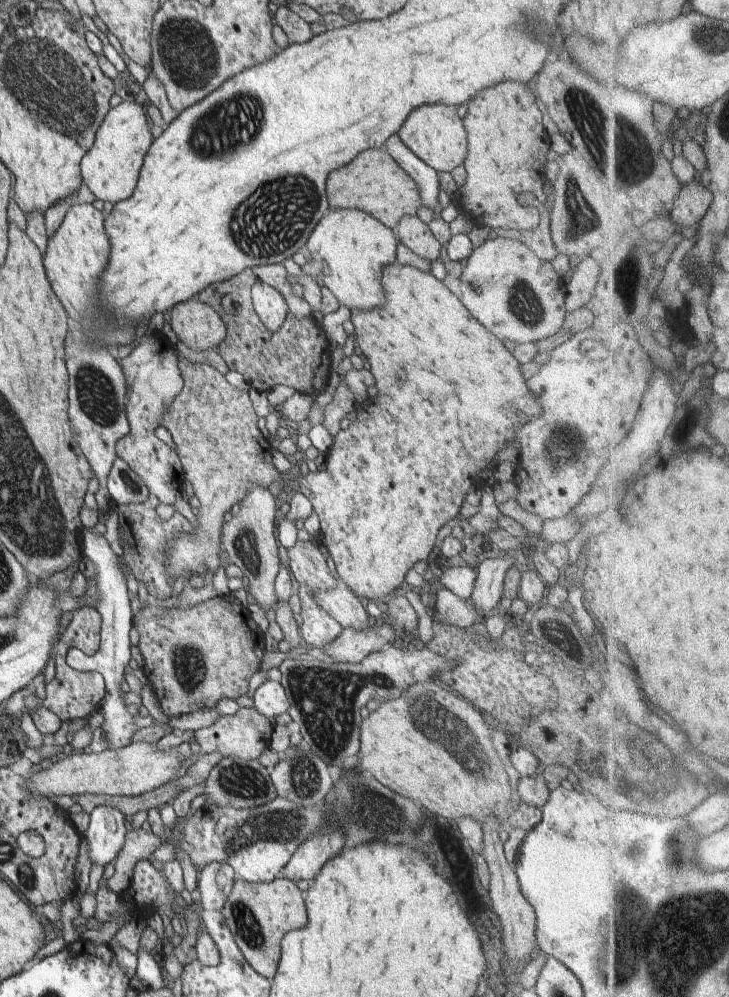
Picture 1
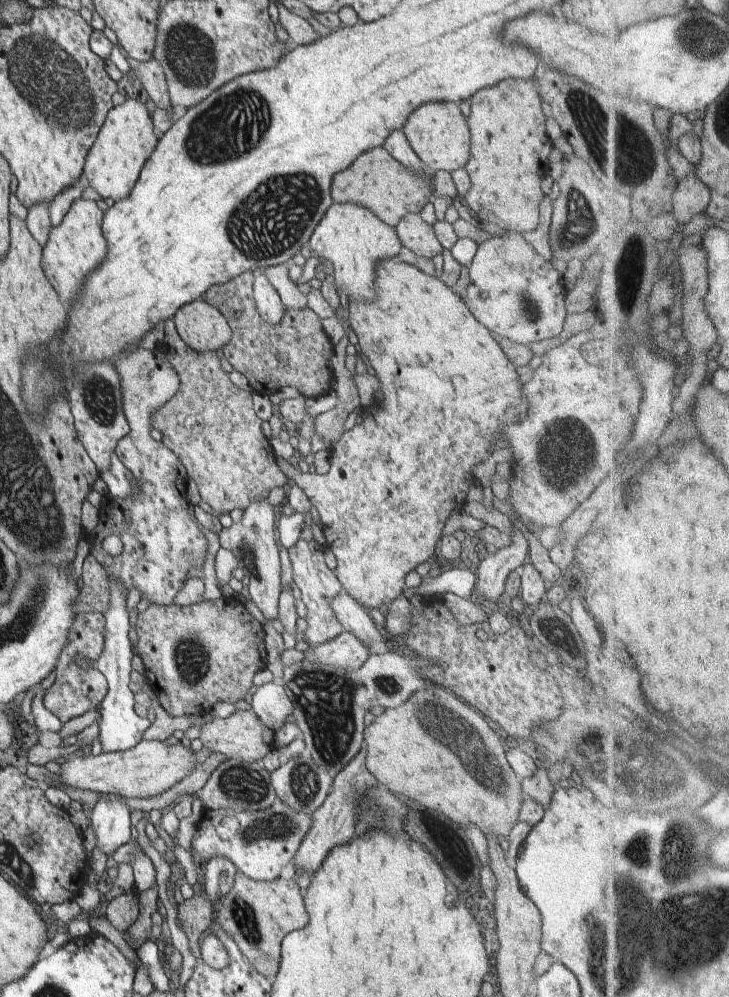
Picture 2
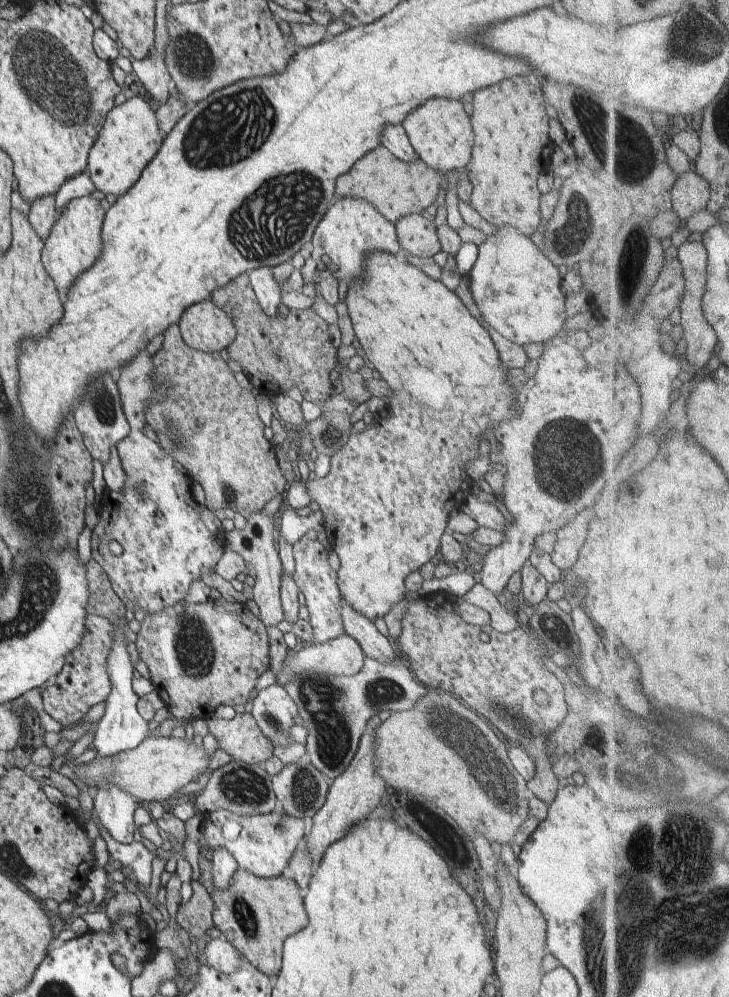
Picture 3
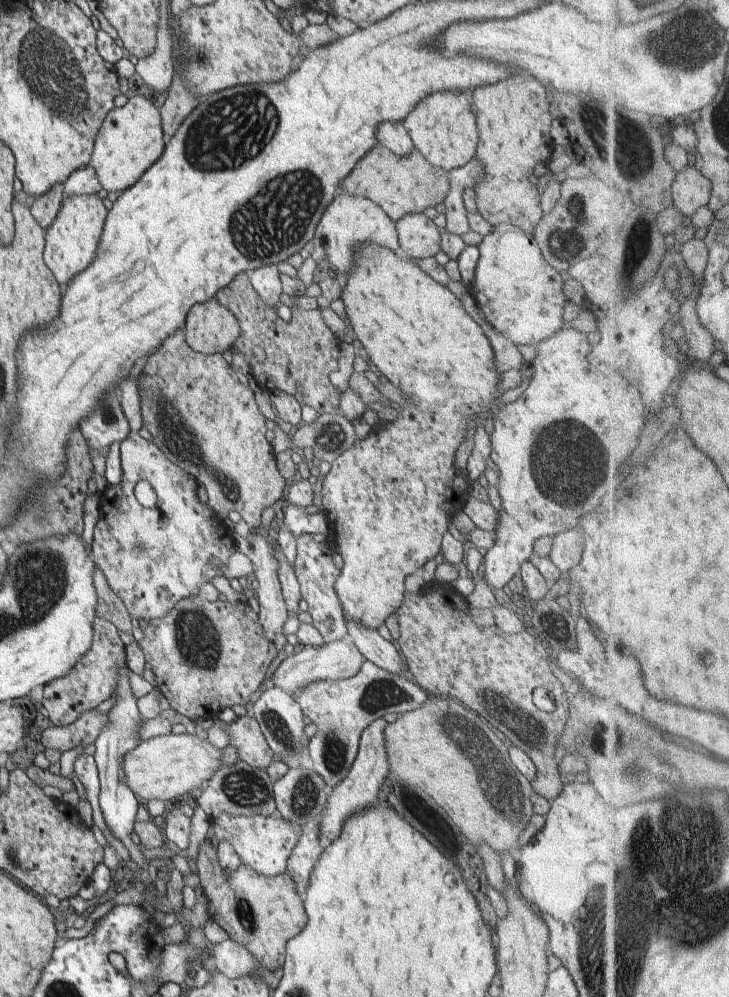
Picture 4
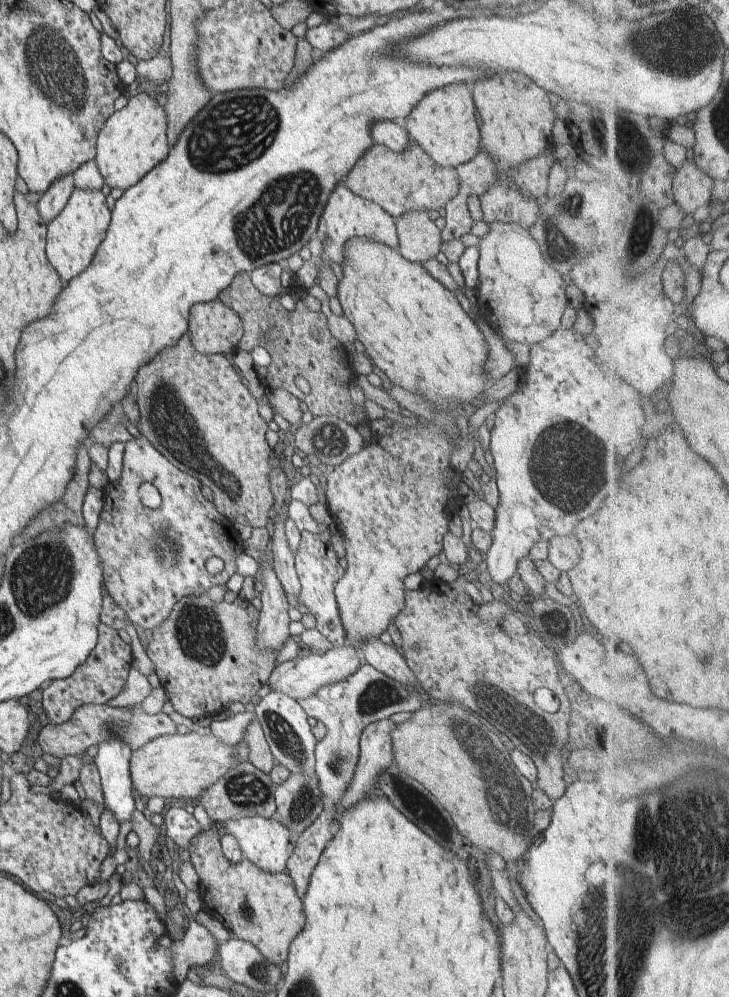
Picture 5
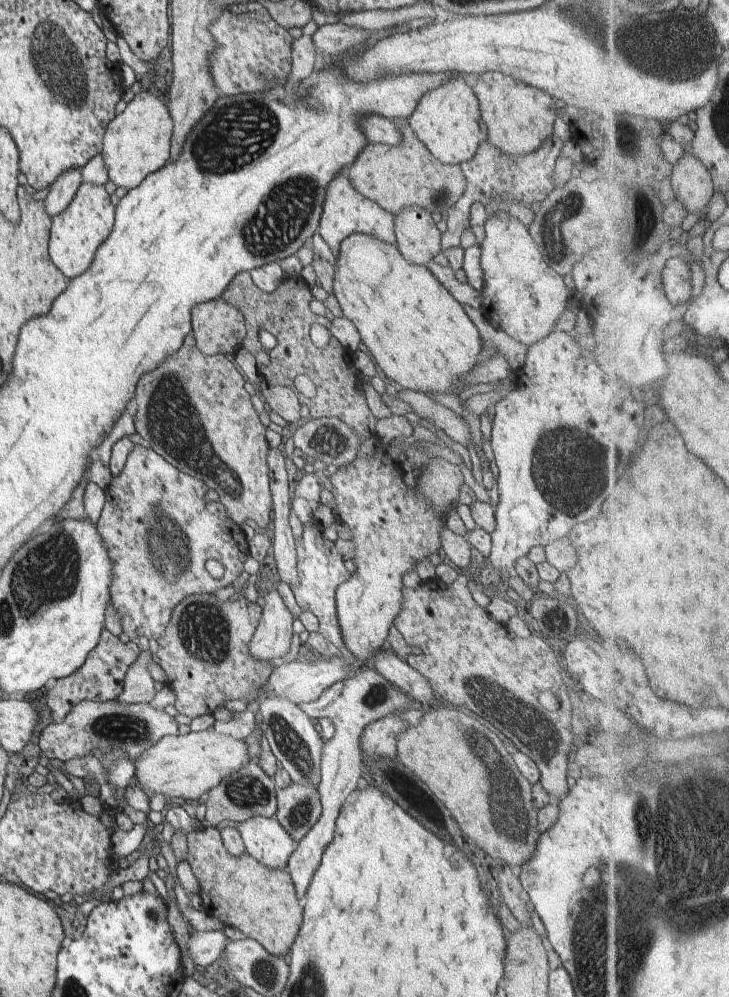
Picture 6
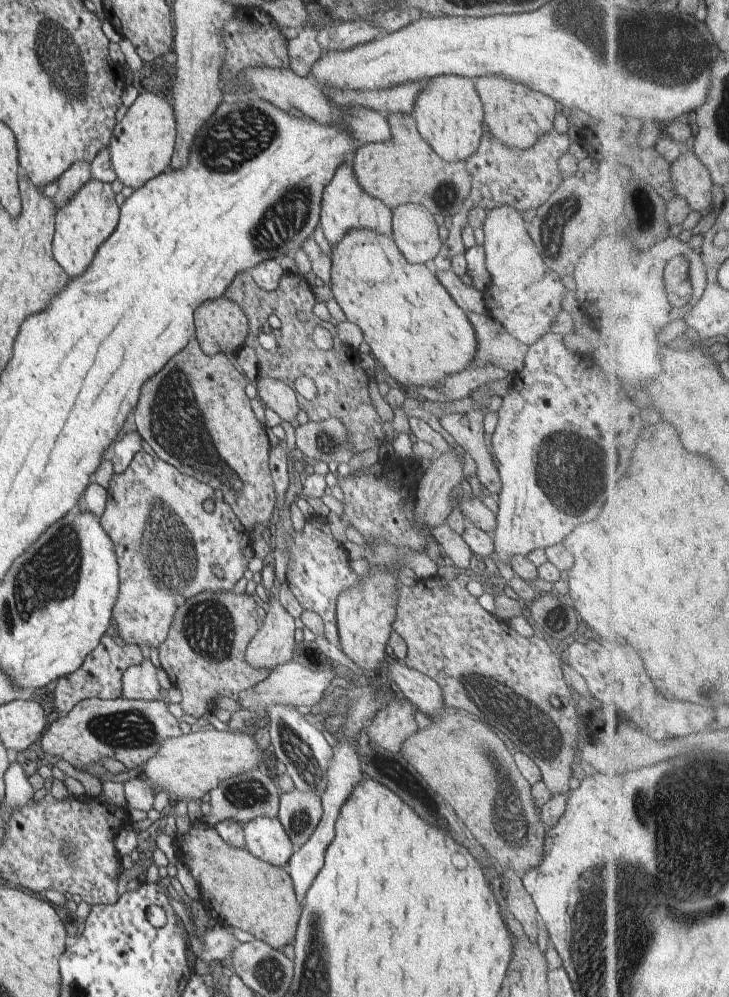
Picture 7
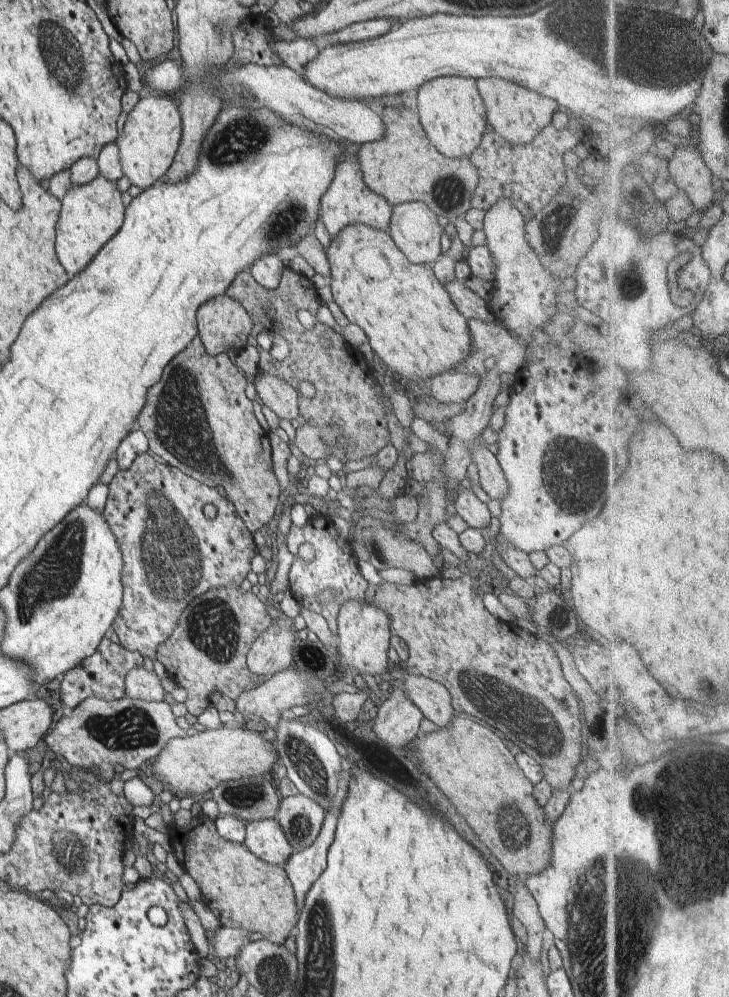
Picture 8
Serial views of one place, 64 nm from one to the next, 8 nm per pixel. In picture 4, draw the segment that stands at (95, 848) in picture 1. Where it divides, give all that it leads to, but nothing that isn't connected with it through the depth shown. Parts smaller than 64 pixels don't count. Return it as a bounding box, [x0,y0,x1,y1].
[94,666,150,870]

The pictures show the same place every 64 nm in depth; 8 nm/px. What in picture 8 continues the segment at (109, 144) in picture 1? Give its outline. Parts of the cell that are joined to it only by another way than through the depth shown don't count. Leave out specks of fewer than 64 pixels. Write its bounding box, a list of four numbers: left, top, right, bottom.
[115,93,182,190]

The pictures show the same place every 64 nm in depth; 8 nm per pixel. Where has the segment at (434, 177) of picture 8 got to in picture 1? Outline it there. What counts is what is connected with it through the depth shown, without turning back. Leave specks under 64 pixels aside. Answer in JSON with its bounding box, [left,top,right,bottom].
[326,148,423,230]

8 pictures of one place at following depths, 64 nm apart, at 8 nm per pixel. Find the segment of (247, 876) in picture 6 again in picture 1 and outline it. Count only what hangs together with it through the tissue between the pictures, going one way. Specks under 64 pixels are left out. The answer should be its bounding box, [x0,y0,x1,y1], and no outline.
[221,877,308,981]

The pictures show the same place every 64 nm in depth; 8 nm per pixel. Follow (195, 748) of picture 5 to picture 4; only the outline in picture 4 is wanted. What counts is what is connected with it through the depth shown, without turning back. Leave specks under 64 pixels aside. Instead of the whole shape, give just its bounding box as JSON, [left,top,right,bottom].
[124,732,222,803]

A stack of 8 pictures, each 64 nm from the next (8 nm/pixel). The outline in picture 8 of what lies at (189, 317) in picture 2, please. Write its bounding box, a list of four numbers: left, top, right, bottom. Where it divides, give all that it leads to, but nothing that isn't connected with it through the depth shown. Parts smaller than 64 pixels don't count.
[197,294,252,355]

